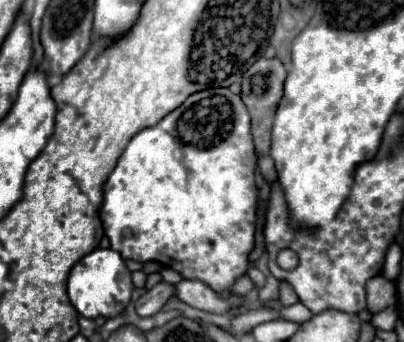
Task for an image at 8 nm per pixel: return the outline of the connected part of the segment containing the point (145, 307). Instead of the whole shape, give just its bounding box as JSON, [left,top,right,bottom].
[136,282,174,316]

